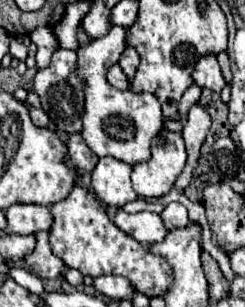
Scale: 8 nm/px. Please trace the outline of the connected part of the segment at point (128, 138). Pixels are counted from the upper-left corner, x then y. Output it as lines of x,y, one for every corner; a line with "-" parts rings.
115,25
107,37
93,39
91,45
79,47
79,75
87,81
85,89
85,115
83,115
83,139
99,155
111,155
123,163
137,165
151,159
151,141
165,129
165,115
161,111
159,99
151,93
131,93
119,91
109,85
107,69
118,62
127,47
129,29

